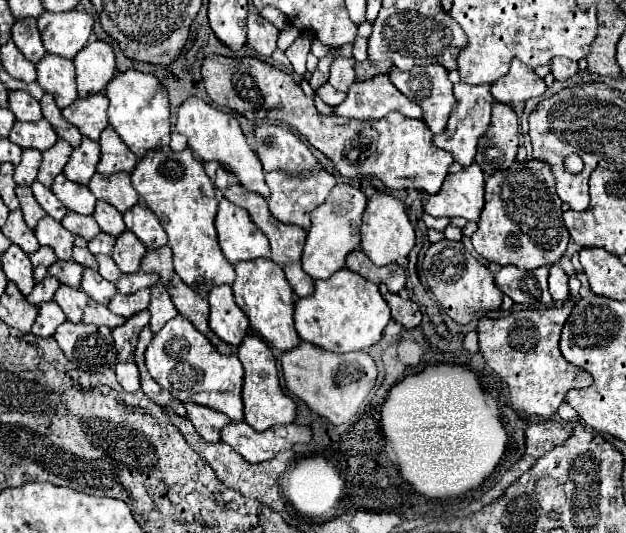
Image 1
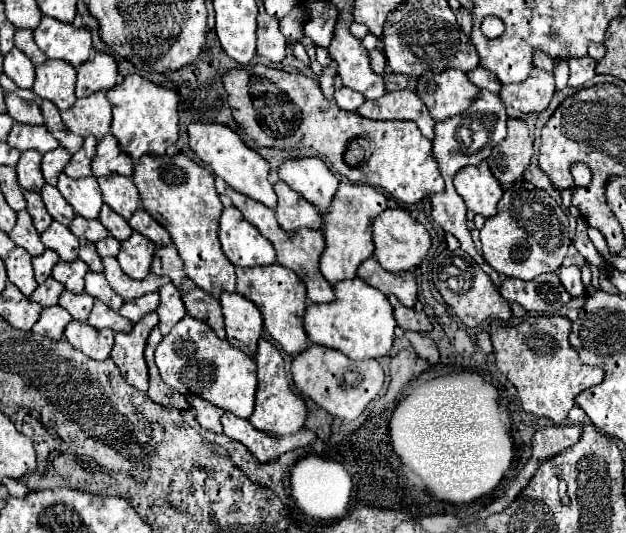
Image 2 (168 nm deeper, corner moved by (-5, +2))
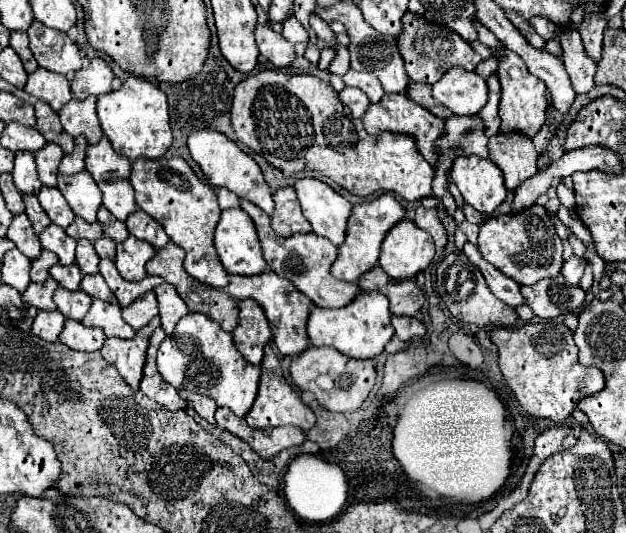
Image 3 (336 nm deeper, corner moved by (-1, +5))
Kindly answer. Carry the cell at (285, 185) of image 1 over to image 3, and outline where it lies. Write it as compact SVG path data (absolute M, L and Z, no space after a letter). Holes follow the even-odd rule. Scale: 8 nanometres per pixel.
M289 185L279 187L273 193L273 199L275 199L275 213L271 215L271 227L277 235L287 237L311 231L311 223L307 223L307 219L303 217L293 187Z

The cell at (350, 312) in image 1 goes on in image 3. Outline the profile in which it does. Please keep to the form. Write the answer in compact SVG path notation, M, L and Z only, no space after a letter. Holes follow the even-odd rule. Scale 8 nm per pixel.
M359 291L359 297L355 297L341 309L315 307L307 321L307 335L311 339L311 345L315 347L329 345L353 359L375 359L385 349L387 341L395 335L389 317L389 303L383 295L379 295L377 291Z

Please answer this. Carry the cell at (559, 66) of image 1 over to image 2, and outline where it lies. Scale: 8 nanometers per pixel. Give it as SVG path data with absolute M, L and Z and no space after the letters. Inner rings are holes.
M583 56L583 58L571 58L569 60L569 68L571 68L571 76L569 76L569 84L571 88L579 88L583 86L587 80L591 80L595 76L595 66L597 60Z

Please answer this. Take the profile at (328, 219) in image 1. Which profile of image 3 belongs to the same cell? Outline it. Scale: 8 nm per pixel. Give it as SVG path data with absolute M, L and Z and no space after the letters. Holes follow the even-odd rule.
M389 193L377 195L369 203L353 205L351 219L347 221L347 235L345 235L343 247L339 247L339 255L337 255L335 263L331 265L331 275L335 275L335 279L341 279L341 281L357 283L359 277L377 263L377 259L379 259L379 247L381 247L381 241L383 241L385 233L397 221L401 221L403 217L405 217L403 205L393 195L389 195Z

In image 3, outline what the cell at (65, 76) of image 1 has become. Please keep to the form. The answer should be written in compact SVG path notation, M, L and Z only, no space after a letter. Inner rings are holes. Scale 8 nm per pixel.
M39 67L37 71L33 71L29 75L27 85L23 89L29 95L47 101L53 111L59 111L67 101L73 99L71 91L69 91L69 79L65 75L47 71L43 67Z

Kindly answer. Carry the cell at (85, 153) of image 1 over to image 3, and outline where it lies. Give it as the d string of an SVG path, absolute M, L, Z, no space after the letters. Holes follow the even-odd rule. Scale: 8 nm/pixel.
M75 137L75 149L73 153L67 153L59 165L59 173L63 175L75 175L75 173L81 173L85 169L85 149L87 149L87 139L81 137Z

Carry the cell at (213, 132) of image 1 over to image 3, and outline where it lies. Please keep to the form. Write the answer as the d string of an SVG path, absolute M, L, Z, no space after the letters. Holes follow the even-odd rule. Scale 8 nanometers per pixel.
M199 129L199 131L193 131L189 135L187 147L191 151L193 161L201 167L201 171L205 173L205 177L209 179L211 185L227 187L237 197L247 199L247 201L255 203L257 207L261 207L267 215L273 213L271 191L269 191L269 185L265 183L261 167L245 151L241 151L227 135L223 135L219 131L213 131L213 129Z

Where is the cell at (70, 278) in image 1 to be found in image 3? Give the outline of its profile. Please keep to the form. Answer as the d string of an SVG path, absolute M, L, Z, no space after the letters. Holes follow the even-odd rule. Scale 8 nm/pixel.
M73 263L73 265L55 265L51 267L49 275L65 289L69 291L77 291L79 289L79 283L81 283L81 277L83 273L79 271L79 267Z

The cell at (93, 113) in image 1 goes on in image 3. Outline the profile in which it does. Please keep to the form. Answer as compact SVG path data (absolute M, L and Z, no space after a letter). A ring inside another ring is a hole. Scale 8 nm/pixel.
M87 97L85 101L79 99L71 99L61 111L61 125L67 133L71 133L73 137L77 135L85 135L87 141L93 145L101 139L103 129L99 127L99 119L97 119L97 111L95 111L95 97Z

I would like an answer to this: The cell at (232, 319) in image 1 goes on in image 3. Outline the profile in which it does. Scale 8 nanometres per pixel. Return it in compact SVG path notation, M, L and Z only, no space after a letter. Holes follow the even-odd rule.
M253 299L237 303L239 323L233 331L233 343L237 351L253 365L259 365L263 359L263 347L271 339L271 327L265 321L265 313Z

